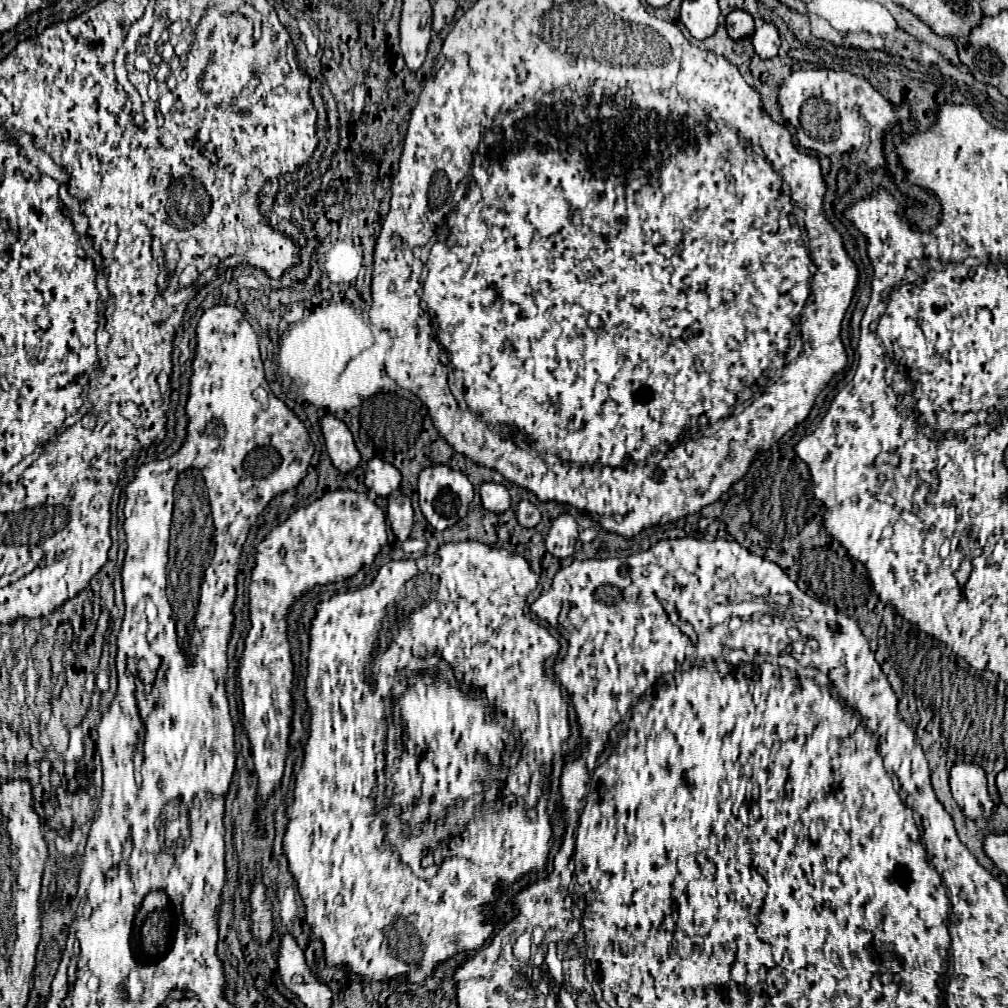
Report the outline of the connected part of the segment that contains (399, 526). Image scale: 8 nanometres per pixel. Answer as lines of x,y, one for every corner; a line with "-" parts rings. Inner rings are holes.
396,492
388,498
388,508
386,508
386,516
388,516
388,522
390,522
390,528
394,532
394,536
404,542
408,536
410,536
410,530
412,530
412,518
414,518
414,512
412,512
412,504
410,504
410,498
404,496
402,492

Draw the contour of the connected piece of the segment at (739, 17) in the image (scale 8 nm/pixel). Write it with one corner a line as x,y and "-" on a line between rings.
732,10
726,16
726,30
732,40
740,40
742,36
748,36
754,32
754,20
744,10

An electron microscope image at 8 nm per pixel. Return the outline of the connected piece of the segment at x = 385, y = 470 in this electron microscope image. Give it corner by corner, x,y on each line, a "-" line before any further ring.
372,458
366,462
364,484
368,490
374,490
378,496
390,496
400,486
400,472
380,458

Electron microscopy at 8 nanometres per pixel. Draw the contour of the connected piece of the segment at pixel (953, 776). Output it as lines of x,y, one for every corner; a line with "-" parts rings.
954,762
950,768
950,788
952,796
962,808
966,818
984,818
988,820
992,810
992,800
986,790
986,776
984,770
972,762

